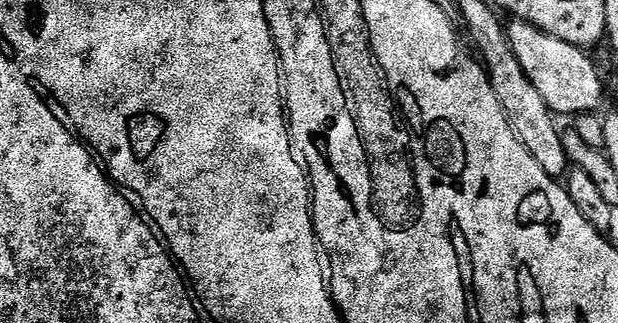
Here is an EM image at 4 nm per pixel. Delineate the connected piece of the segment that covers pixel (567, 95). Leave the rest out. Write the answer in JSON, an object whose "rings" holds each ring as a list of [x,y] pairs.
{"rings":[[[517,19],[509,22],[506,34],[516,59],[520,59],[520,67],[524,67],[524,75],[528,75],[536,91],[540,91],[551,113],[577,115],[601,110],[602,77],[587,50],[564,43],[564,39],[556,39],[535,25]]]}

